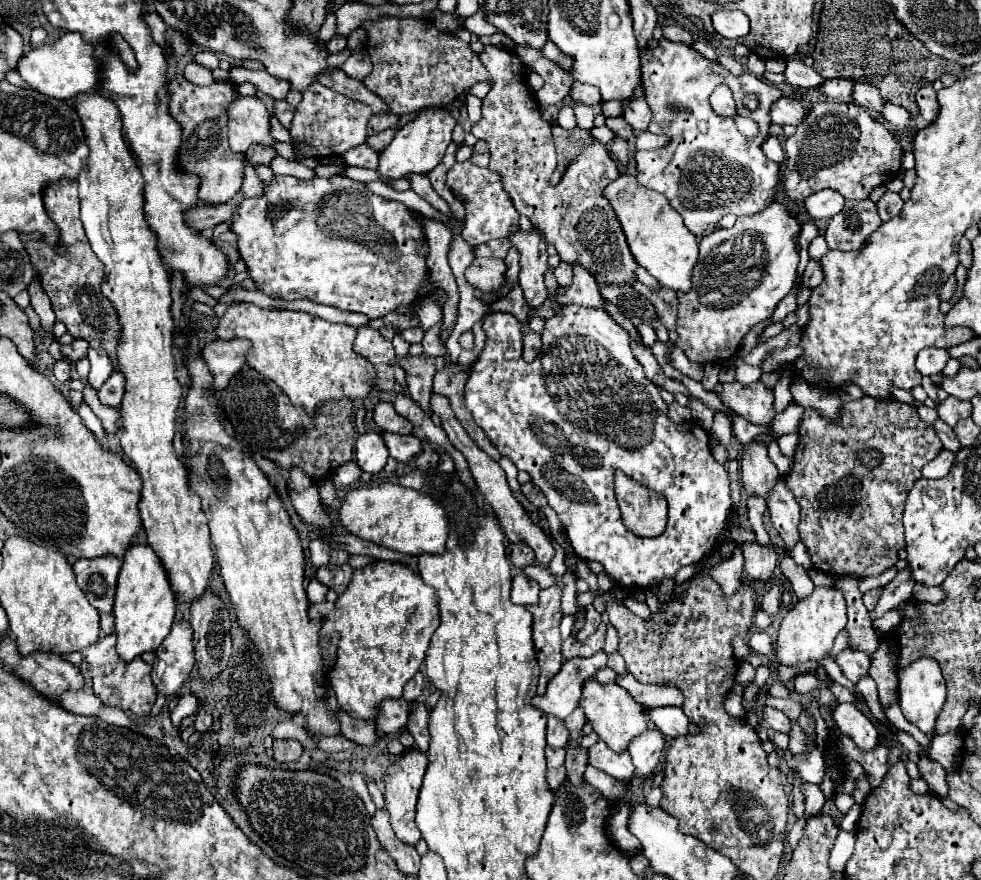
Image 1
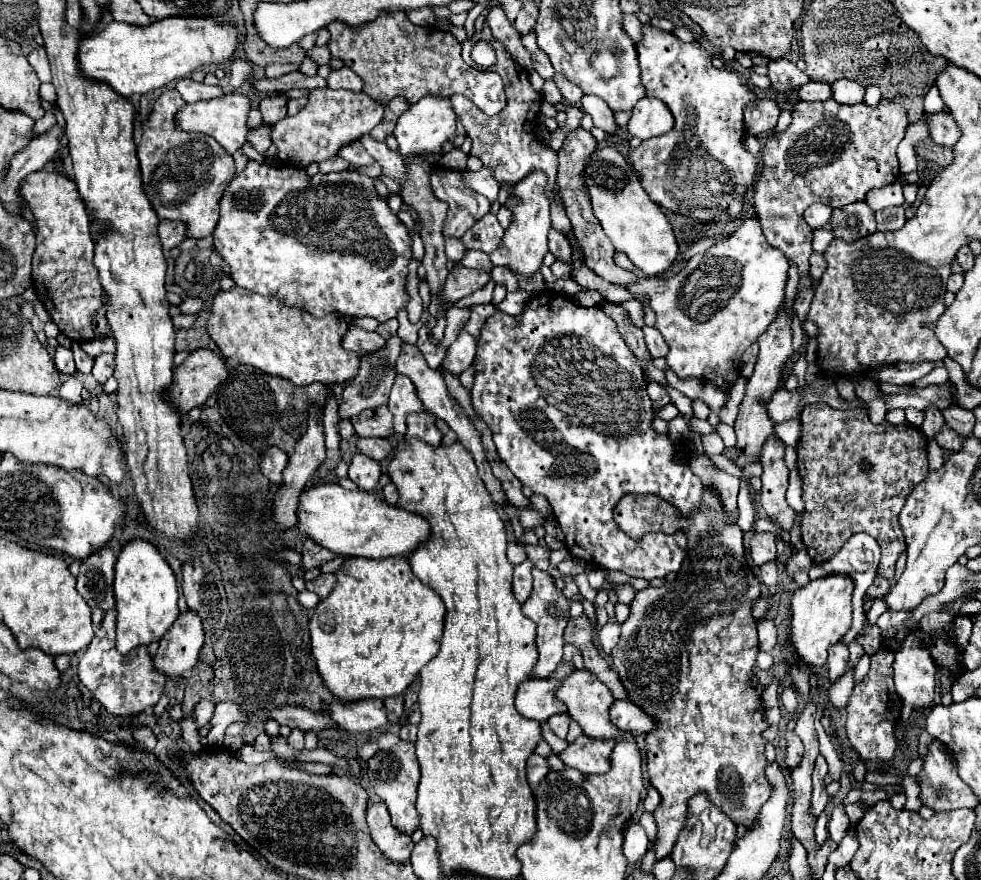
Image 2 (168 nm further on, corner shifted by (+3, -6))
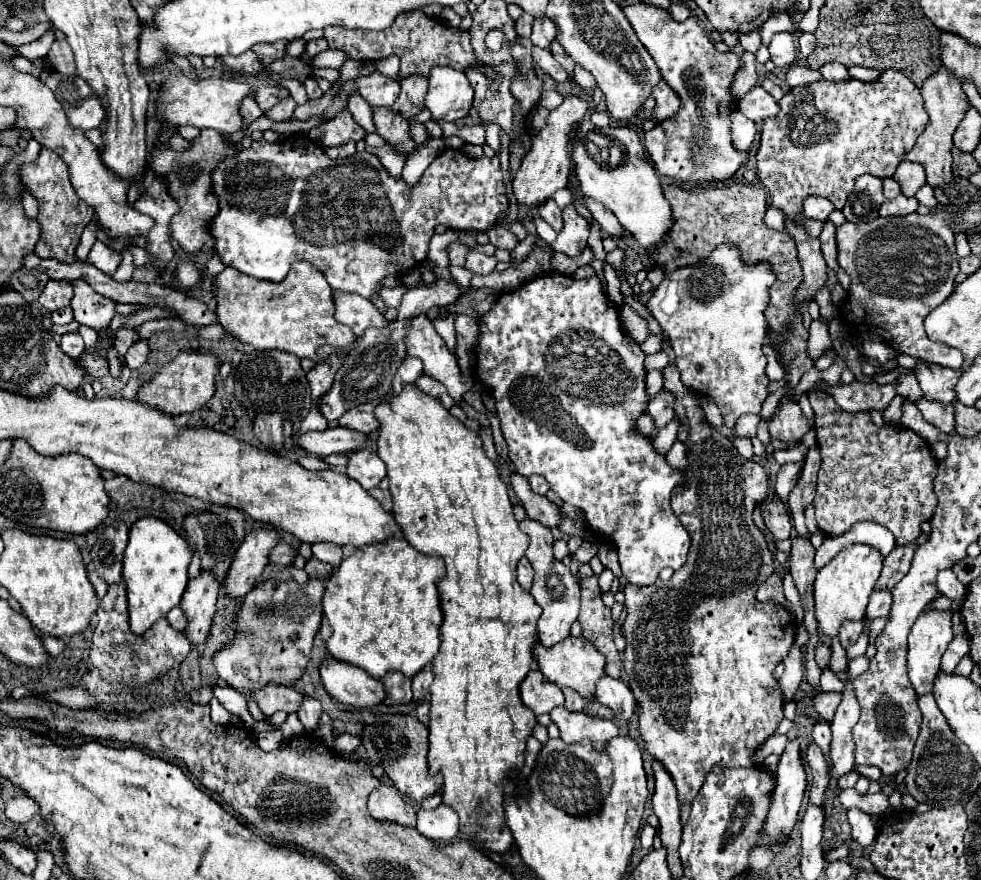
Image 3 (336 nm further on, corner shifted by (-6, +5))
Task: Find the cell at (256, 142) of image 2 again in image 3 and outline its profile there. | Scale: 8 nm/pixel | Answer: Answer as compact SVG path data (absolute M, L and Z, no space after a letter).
M288 96L288 98L284 98L282 102L278 102L272 110L268 110L266 116L272 118L272 120L290 120L294 108L296 108L296 102Z

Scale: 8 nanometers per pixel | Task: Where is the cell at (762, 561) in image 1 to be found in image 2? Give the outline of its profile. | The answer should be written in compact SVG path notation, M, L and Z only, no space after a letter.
M755 533L749 543L749 553L755 567L761 567L769 561L775 561L775 535L773 533Z

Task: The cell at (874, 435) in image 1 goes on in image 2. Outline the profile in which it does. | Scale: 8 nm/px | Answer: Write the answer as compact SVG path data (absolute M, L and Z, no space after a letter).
M811 403L801 411L801 439L797 443L797 469L803 479L805 511L801 515L801 537L807 555L821 565L855 533L869 533L881 543L877 575L893 579L895 561L905 551L899 529L899 511L913 485L927 473L927 437L909 423L871 423L867 409L837 411L827 403Z

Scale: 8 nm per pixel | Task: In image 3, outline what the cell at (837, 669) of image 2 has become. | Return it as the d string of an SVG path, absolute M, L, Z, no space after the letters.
M846 620L842 626L840 626L840 634L838 634L838 638L840 638L840 644L846 648L846 646L852 646L856 640L858 640L858 636L862 634L862 630L864 630L864 622L850 622L850 620Z

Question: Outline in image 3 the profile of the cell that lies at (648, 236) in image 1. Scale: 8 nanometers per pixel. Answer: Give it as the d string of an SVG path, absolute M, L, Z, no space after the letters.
M584 120L576 130L572 160L580 190L610 208L642 248L662 242L664 232L672 226L672 210L662 194L660 178L650 164L636 130L624 126L598 128L590 120Z

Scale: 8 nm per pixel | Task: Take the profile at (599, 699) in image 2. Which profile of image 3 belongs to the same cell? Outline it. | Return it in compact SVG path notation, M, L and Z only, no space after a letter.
M568 636L562 642L554 644L552 648L546 648L538 642L532 650L534 650L534 658L538 660L542 674L546 674L550 682L554 682L560 688L566 688L566 686L574 688L576 692L584 694L584 698L590 698L590 700L594 698L594 686L598 678L602 678L604 674L604 658L584 636L578 636L578 638Z

